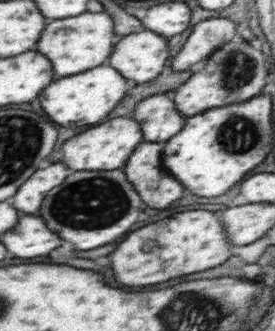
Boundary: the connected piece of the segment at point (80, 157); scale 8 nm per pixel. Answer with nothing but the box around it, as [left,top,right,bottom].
[65,117,143,171]

